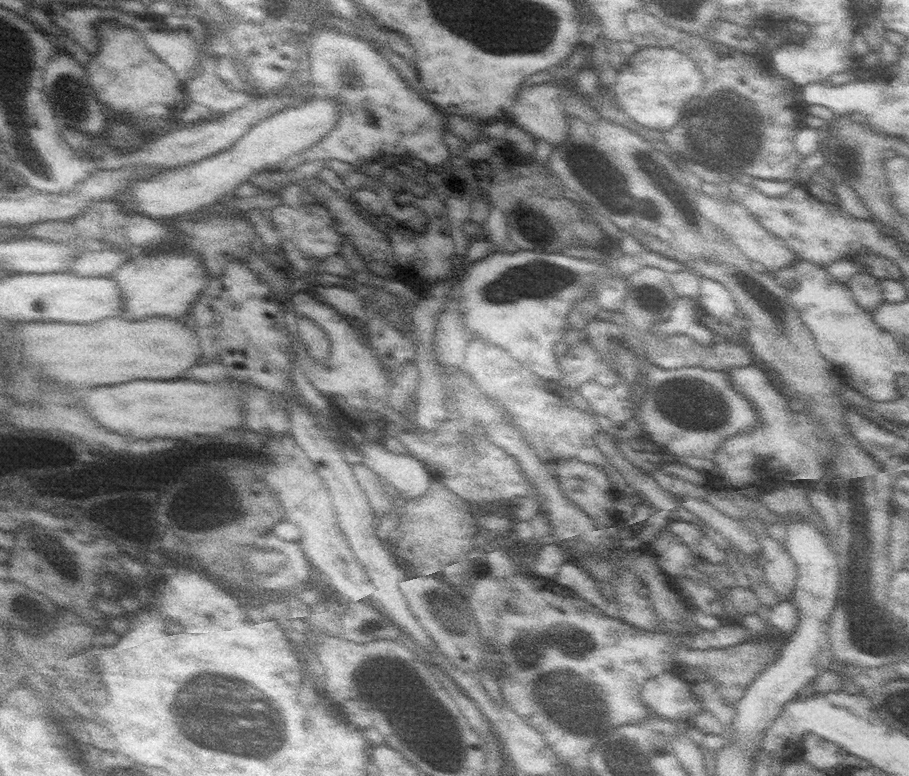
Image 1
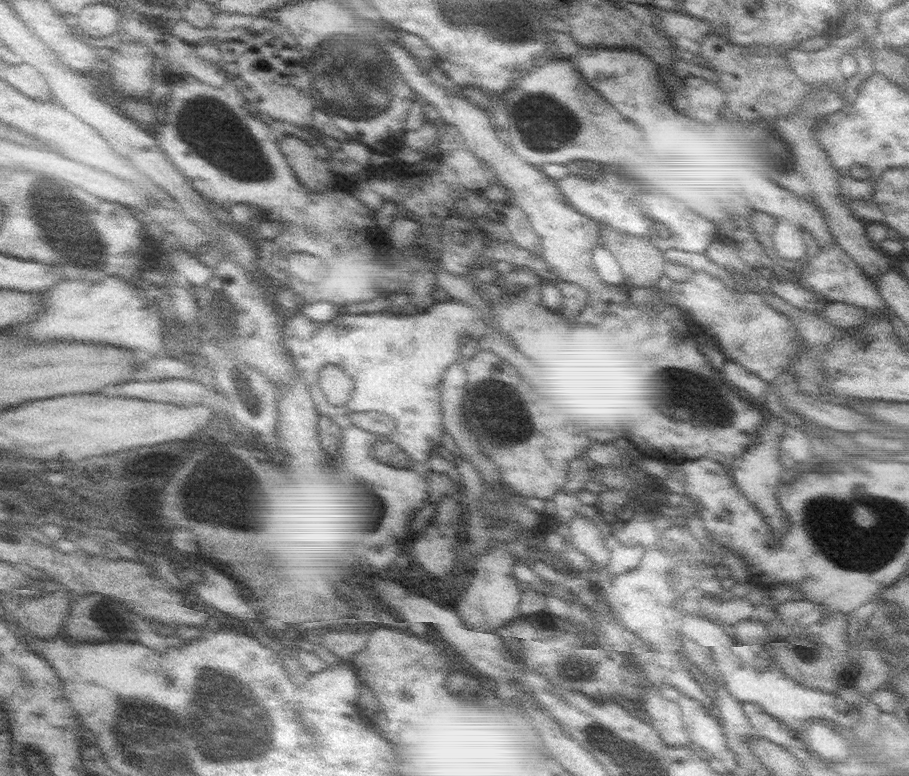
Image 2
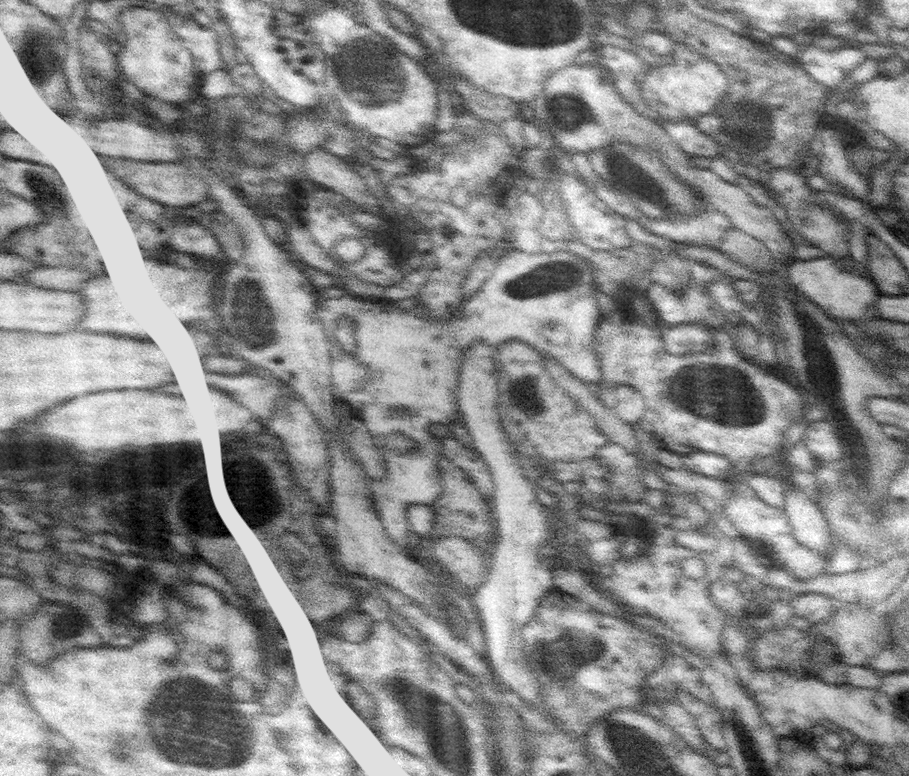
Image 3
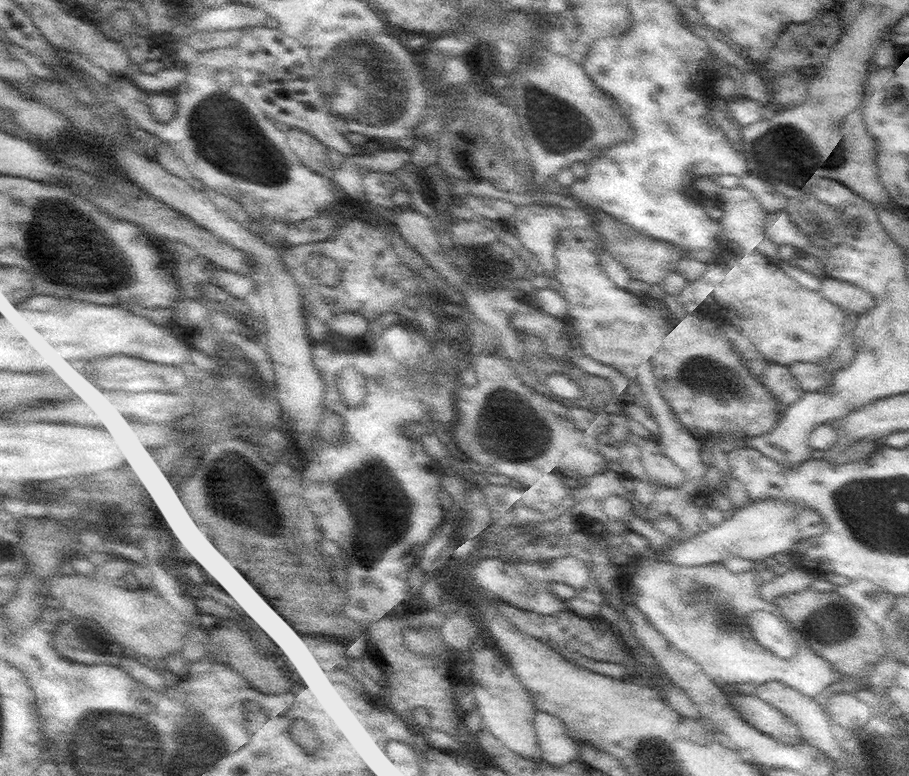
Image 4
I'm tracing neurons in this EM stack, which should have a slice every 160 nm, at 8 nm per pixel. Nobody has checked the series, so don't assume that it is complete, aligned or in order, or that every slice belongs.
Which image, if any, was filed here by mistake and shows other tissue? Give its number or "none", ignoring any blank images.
none

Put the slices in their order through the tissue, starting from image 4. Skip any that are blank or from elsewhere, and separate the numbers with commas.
4, 2, 3, 1

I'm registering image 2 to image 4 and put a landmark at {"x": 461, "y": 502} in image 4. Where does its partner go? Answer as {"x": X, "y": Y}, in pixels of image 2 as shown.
{"x": 448, "y": 499}

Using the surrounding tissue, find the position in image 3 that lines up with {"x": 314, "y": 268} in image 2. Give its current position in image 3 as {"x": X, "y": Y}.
{"x": 347, "y": 259}

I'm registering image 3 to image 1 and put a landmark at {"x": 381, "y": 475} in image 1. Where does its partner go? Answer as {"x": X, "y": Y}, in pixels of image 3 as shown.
{"x": 400, "y": 468}

